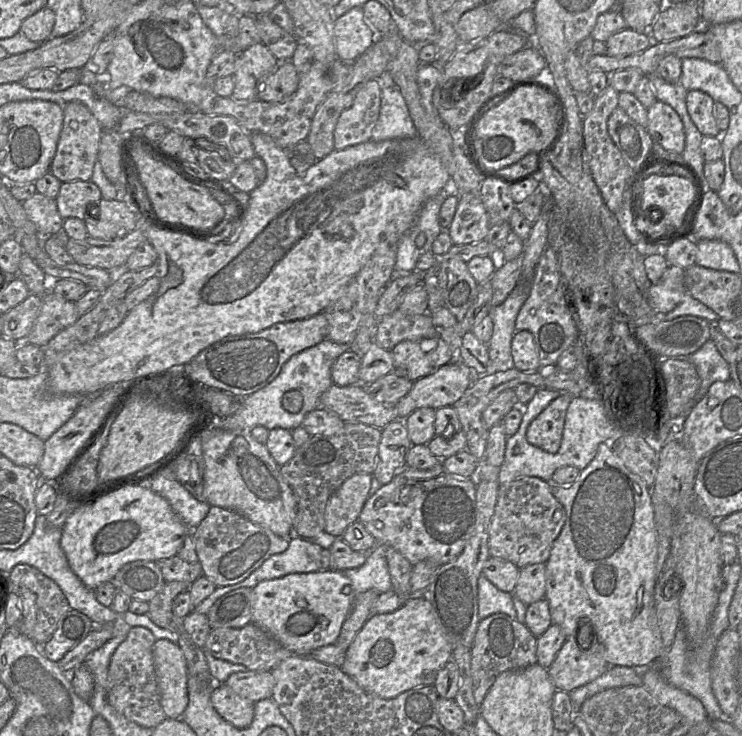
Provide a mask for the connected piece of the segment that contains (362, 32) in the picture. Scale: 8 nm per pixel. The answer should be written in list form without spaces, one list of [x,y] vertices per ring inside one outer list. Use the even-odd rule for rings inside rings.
[[[354,7],[336,18],[333,35],[337,58],[353,62],[374,44],[374,34],[362,7]]]

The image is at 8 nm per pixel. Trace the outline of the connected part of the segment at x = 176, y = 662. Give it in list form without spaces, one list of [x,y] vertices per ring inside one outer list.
[[[156,639],[153,661],[160,704],[169,719],[181,719],[188,704],[188,673],[181,648],[167,639]]]

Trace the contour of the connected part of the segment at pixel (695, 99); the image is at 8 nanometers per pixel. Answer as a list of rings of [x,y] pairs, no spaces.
[[[700,90],[687,91],[686,106],[691,120],[703,136],[720,137],[721,142],[721,134],[724,132],[721,132],[717,127],[717,122],[713,111],[714,102],[715,101],[705,92],[702,92]]]

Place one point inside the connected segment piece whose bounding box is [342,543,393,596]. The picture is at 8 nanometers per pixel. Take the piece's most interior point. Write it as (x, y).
(374, 574)

